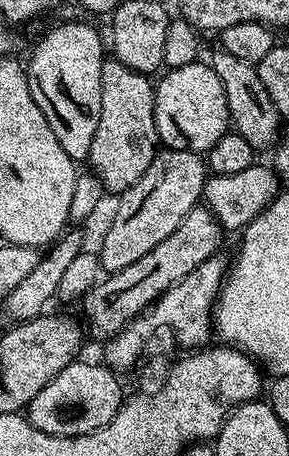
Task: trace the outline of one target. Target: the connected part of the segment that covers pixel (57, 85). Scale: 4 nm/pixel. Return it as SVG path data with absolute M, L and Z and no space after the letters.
M68 21L65 25L54 26L37 43L32 58L26 61L30 95L34 103L42 107L42 115L46 115L50 131L54 131L58 143L62 143L62 151L66 151L66 155L77 163L87 162L90 143L94 143L94 131L98 131L98 119L102 115L102 67L105 60L106 41L100 38L99 31L84 21Z

